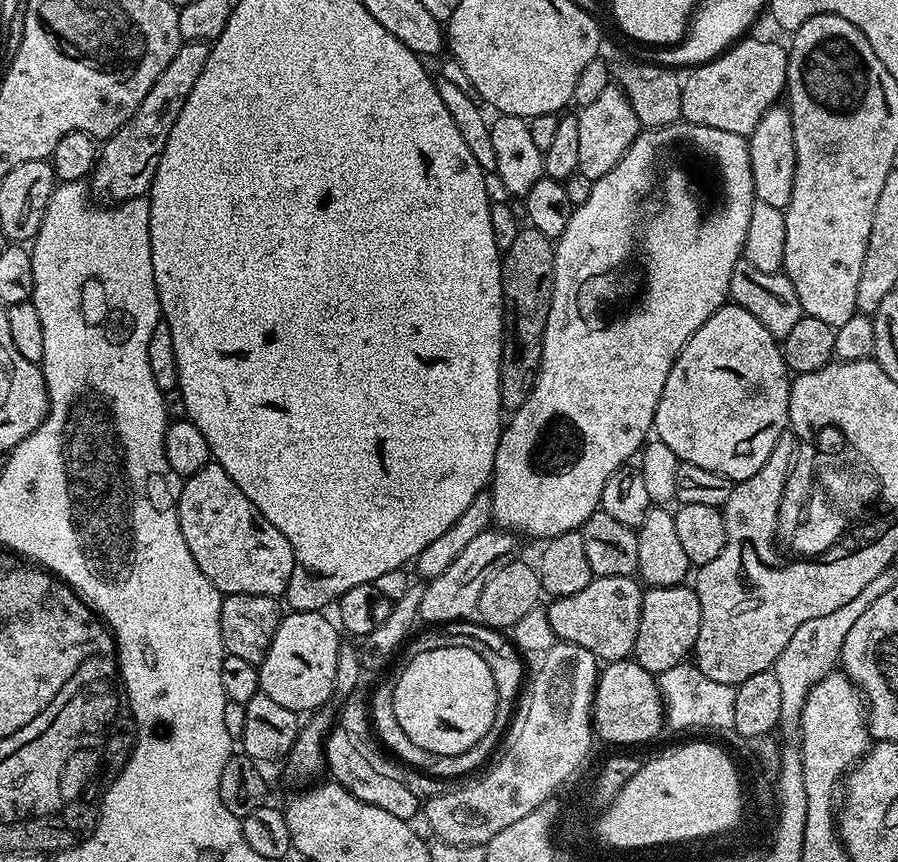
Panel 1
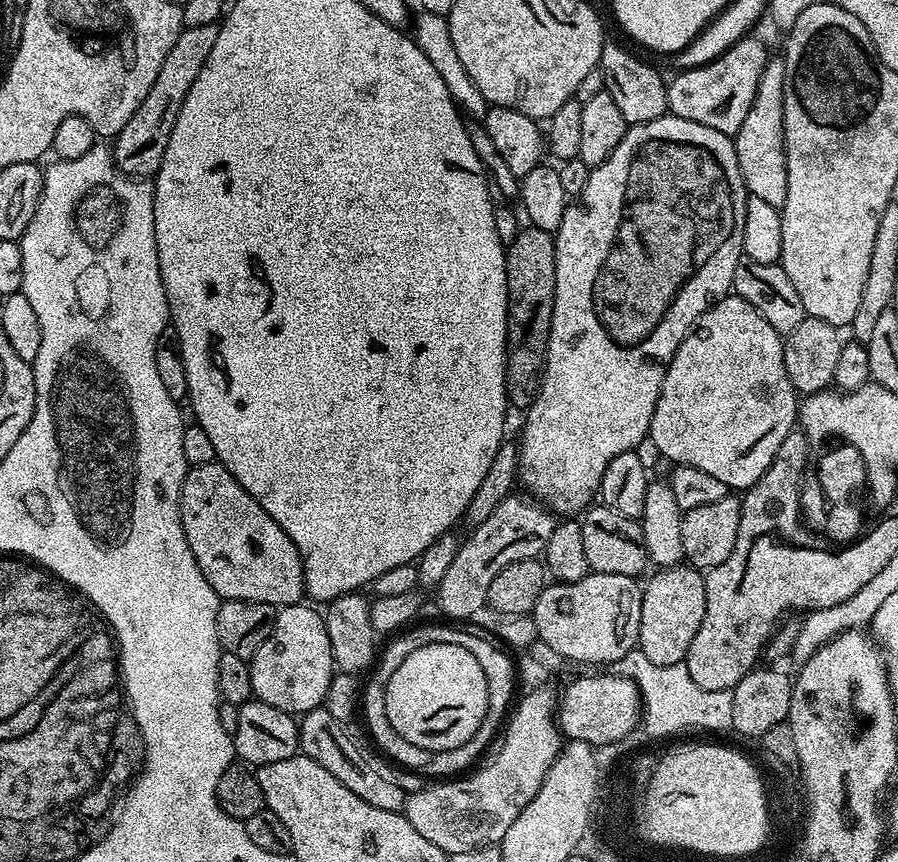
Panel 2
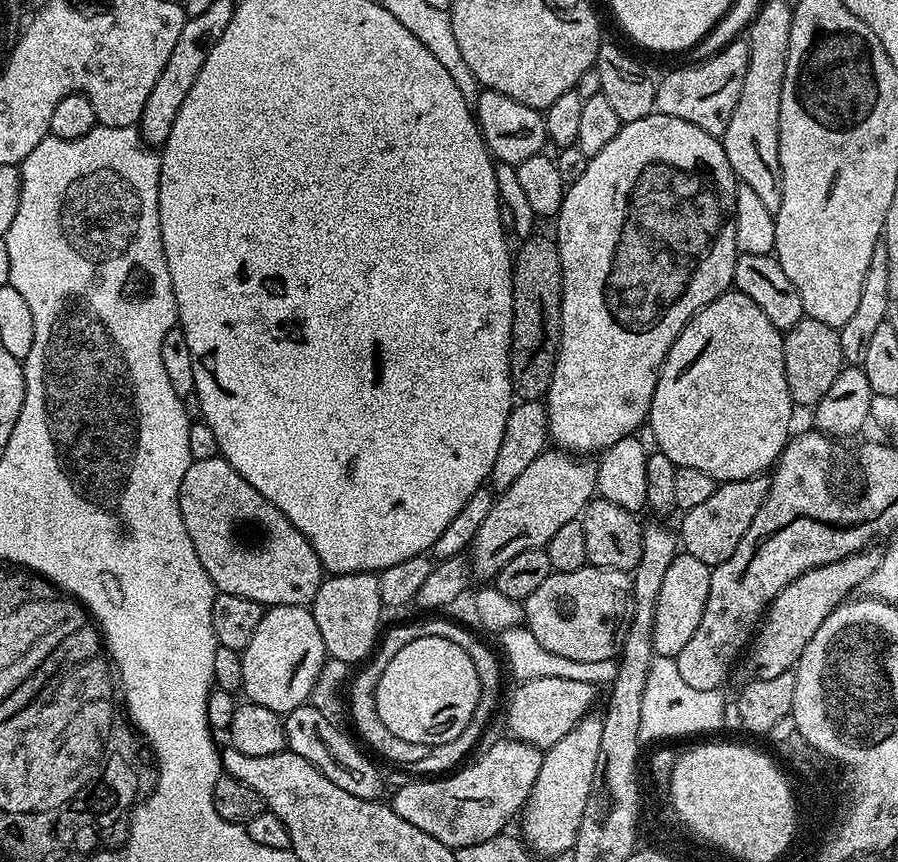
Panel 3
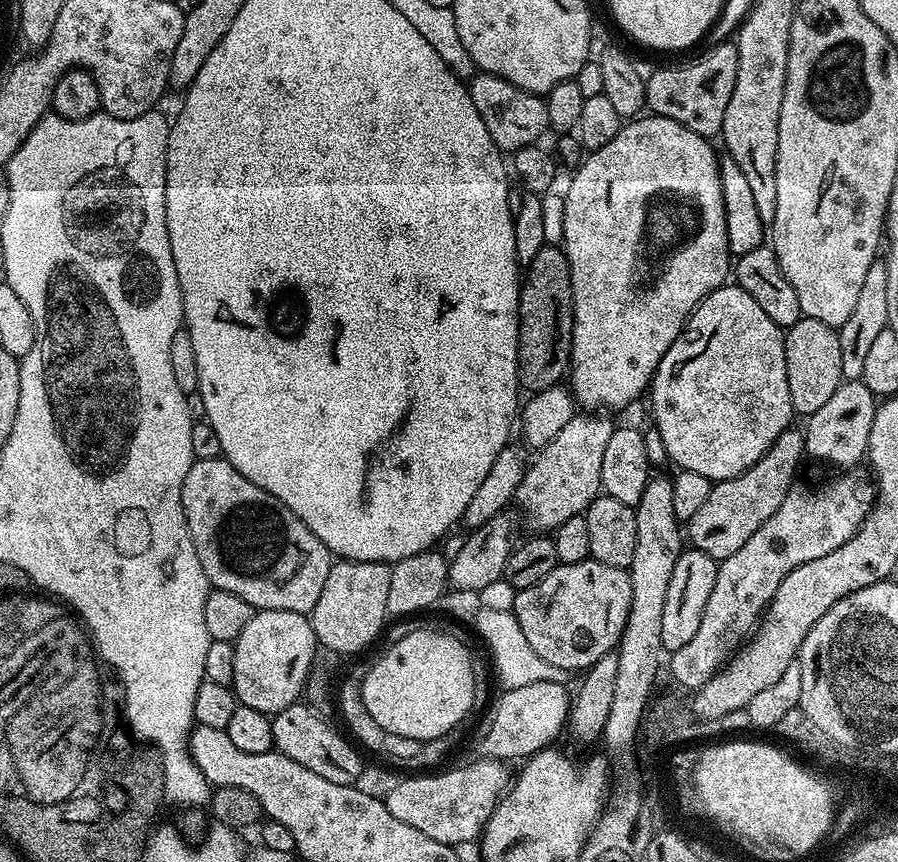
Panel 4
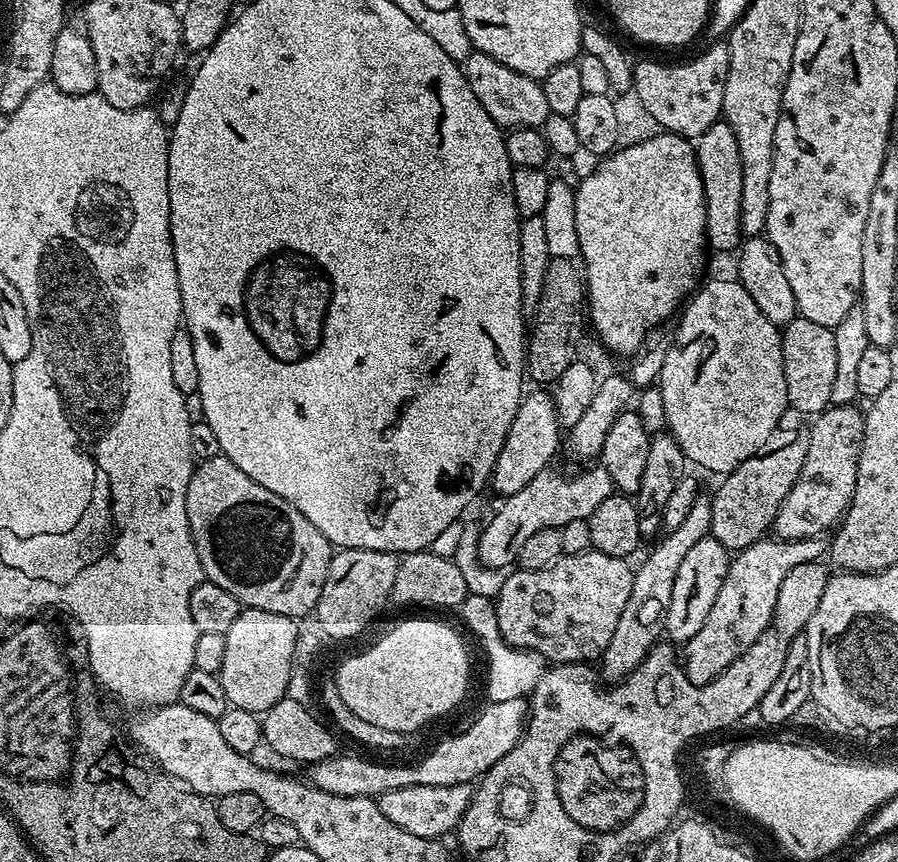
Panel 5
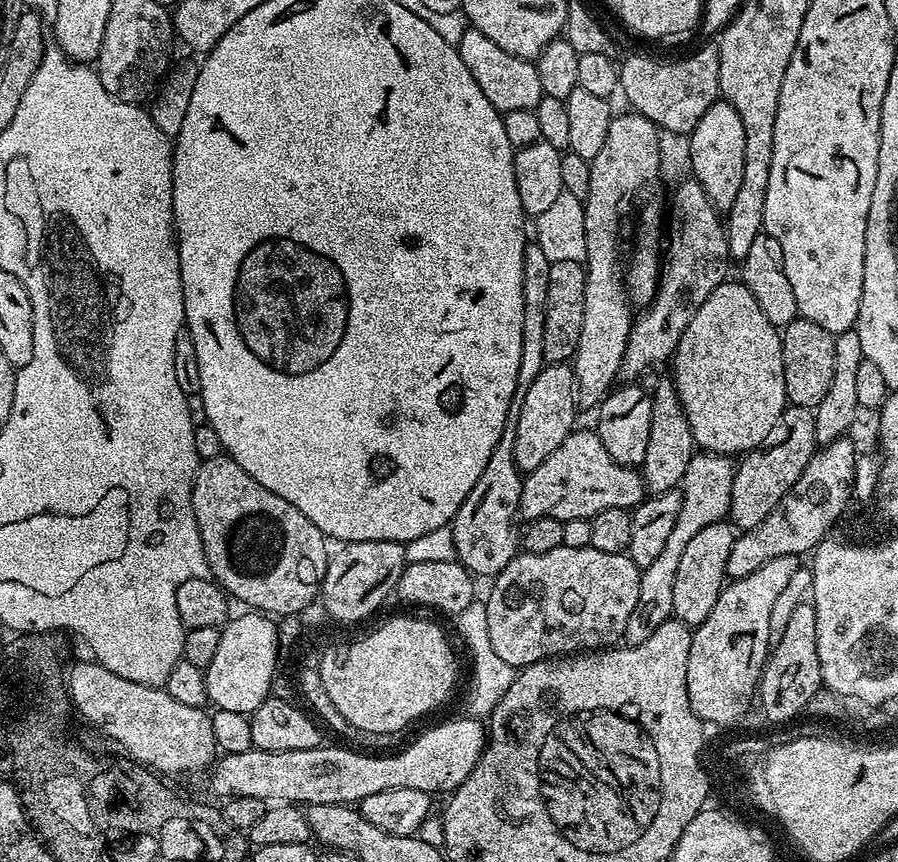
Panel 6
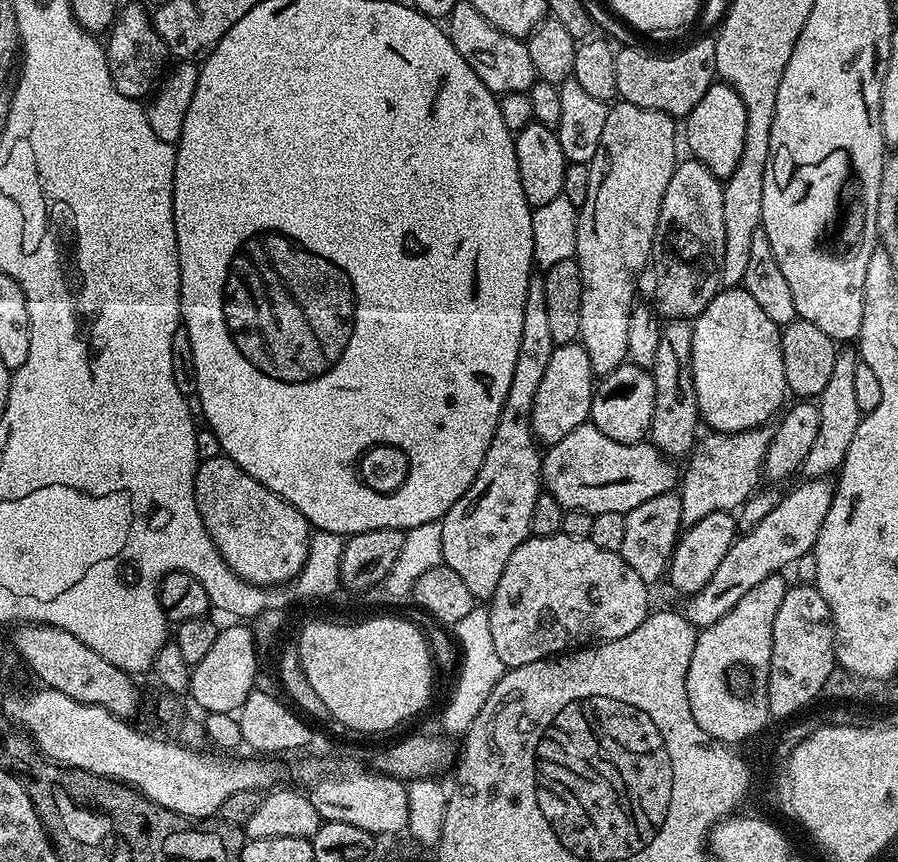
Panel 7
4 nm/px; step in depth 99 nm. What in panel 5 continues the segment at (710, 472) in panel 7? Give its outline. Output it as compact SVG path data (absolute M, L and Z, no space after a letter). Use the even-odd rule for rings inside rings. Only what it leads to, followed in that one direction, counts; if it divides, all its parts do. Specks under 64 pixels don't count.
M702 494L694 502L694 506L686 513L686 519L678 525L678 530L667 533L661 544L652 548L652 553L639 565L635 565L632 573L632 589L630 598L618 618L618 626L614 626L614 635L610 637L610 646L606 646L604 655L598 661L598 672L605 681L622 682L648 656L648 651L656 647L664 632L664 619L670 610L670 594L674 594L674 577L682 563L682 558L694 547L702 537L710 533L710 510L712 497Z

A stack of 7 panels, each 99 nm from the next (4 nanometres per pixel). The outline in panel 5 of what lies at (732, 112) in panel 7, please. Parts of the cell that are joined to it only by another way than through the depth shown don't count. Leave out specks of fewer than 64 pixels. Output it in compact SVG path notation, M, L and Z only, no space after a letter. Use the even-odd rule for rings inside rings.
M721 118L716 121L706 134L702 134L694 144L696 161L700 167L702 190L704 191L704 205L706 206L706 244L716 252L735 253L745 239L742 230L742 154L738 151L738 138L734 138L734 130L728 121Z

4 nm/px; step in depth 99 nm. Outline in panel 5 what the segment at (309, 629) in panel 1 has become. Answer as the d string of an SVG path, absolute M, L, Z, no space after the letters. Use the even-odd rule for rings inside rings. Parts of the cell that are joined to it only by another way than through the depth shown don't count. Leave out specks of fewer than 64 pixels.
M257 608L240 611L238 618L234 618L234 626L224 633L226 654L222 654L218 673L231 707L263 714L270 710L270 706L285 699L296 632L297 621L291 616L270 614Z

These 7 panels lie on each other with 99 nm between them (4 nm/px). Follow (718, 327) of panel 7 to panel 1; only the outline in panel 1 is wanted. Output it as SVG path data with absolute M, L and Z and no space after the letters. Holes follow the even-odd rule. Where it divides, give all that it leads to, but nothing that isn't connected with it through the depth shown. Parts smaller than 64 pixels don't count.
M731 302L723 304L702 322L702 326L698 326L698 330L694 330L678 354L658 402L655 439L666 442L683 463L702 466L702 470L714 470L714 474L722 474L735 483L749 480L758 474L766 458L770 458L778 438L789 427L791 389L784 353L770 330L766 330L750 310L742 310L742 306Z

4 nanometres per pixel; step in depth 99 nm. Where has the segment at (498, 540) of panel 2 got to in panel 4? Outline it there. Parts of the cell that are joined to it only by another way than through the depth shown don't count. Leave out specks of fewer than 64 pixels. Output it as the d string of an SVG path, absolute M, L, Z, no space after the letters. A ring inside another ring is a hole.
M577 414L562 426L562 430L545 447L539 449L531 457L524 469L524 477L516 491L515 503L520 504L524 516L536 530L555 530L562 526L568 518L587 512L590 502L601 495L600 479L602 478L602 457L606 455L606 445L610 442L610 434L614 434L617 425L608 414Z

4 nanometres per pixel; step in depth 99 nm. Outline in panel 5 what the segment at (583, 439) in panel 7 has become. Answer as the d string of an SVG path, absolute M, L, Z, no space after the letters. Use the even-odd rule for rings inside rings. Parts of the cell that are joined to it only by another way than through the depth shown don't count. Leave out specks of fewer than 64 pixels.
M556 466L543 468L538 478L526 482L518 494L510 494L499 502L500 509L484 528L480 541L474 544L480 563L491 568L511 569L516 564L518 550L537 530L563 528L574 519L587 520L606 497L613 495L610 474L603 466L584 466L581 472L559 472Z

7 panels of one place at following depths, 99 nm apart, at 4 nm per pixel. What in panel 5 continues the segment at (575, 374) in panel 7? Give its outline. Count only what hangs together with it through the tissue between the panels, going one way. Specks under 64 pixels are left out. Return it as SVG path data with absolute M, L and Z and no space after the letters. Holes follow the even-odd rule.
M536 390L523 397L518 406L518 414L514 414L514 422L510 422L510 430L506 434L506 442L502 442L502 450L498 454L498 462L494 462L490 477L490 488L500 492L501 497L518 494L526 482L538 478L543 468L549 467L556 456L556 447L562 444L562 425L556 413L556 401L548 390Z

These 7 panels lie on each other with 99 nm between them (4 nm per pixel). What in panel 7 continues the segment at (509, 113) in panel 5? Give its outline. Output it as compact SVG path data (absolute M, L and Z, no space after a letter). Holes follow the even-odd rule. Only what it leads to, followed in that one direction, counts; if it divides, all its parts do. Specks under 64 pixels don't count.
M458 2L454 10L446 17L446 31L454 42L454 50L470 62L470 70L482 78L482 82L497 97L505 96L511 92L529 92L538 77L534 70L534 62L530 59L530 50L521 37L511 36L498 30L474 6L467 2Z

